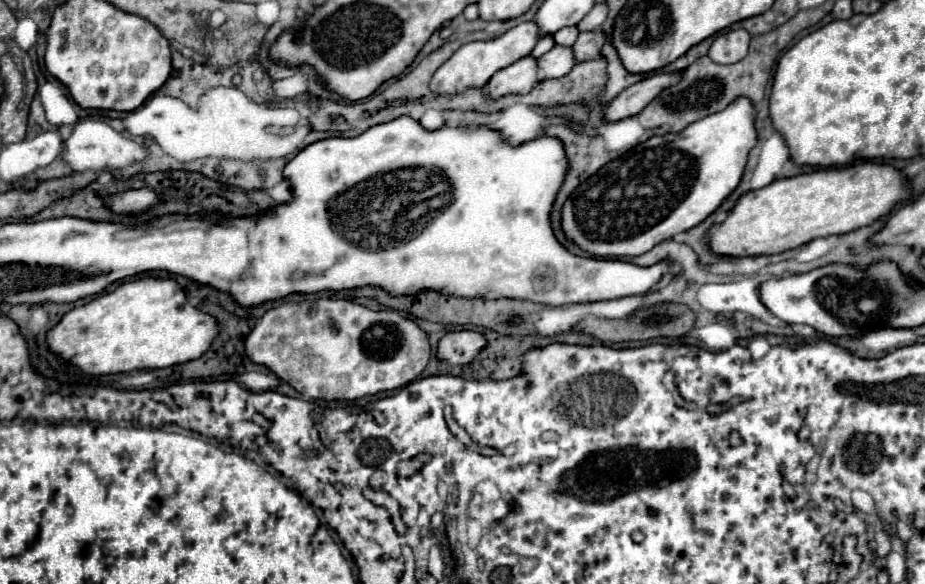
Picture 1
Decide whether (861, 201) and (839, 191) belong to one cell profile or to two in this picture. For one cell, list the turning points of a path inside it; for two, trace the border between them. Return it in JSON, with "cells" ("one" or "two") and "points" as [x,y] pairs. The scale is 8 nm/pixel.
{"cells":"one","points":[[850,200]]}

